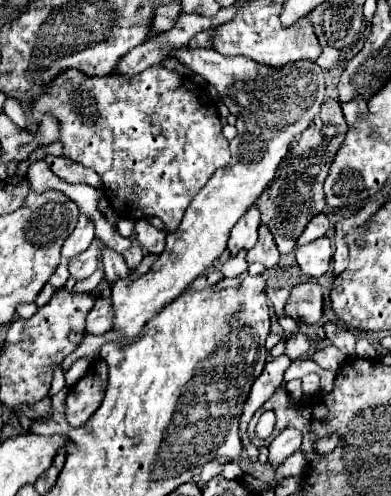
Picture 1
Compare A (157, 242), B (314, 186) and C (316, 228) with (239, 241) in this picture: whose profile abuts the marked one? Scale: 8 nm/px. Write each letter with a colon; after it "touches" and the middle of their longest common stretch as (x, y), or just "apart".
A: apart
B: touches (259, 213)
C: apart

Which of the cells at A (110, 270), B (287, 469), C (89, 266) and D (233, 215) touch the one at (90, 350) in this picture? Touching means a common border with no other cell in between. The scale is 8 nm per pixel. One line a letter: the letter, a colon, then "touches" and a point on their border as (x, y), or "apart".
A: apart
B: apart
C: apart
D: touches (118, 333)

